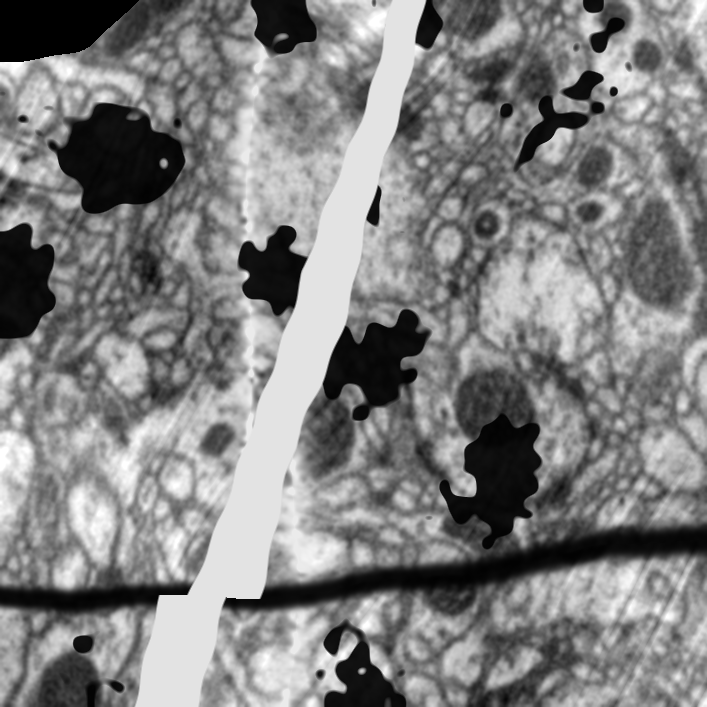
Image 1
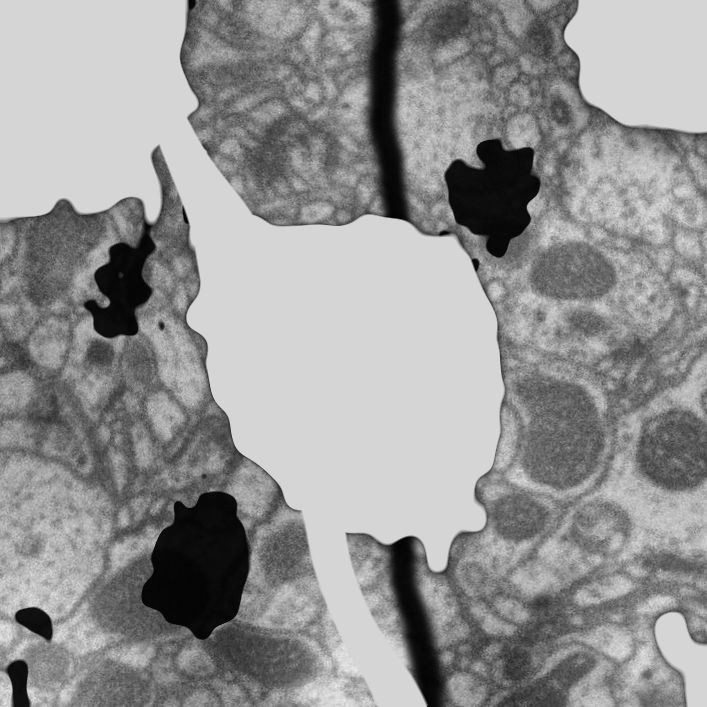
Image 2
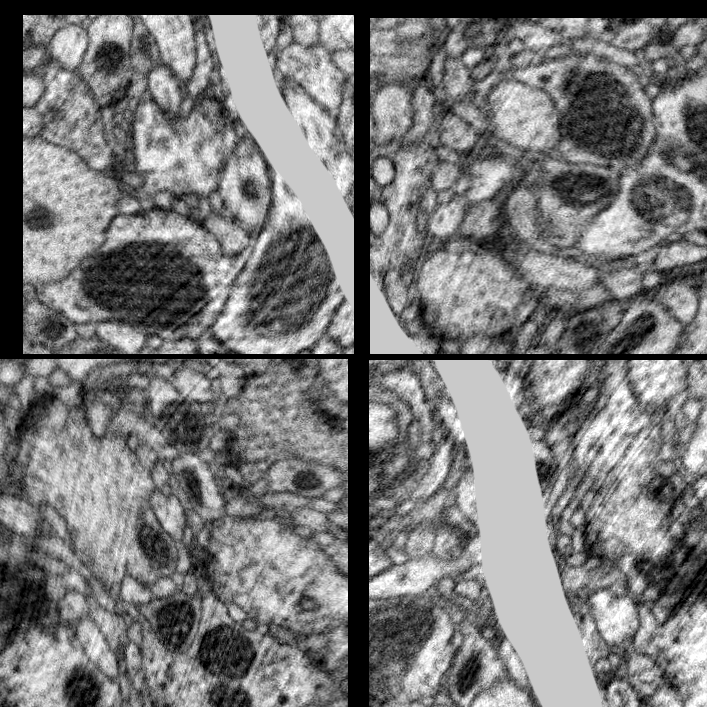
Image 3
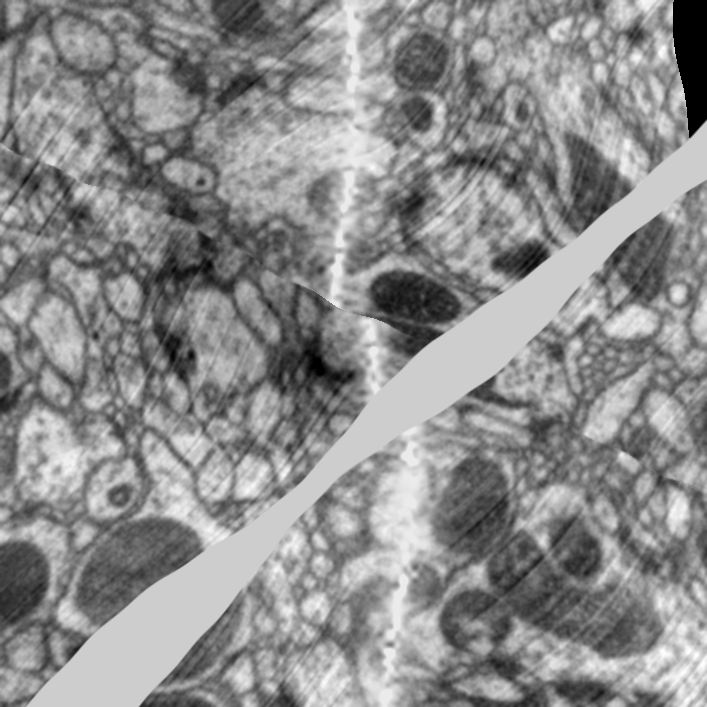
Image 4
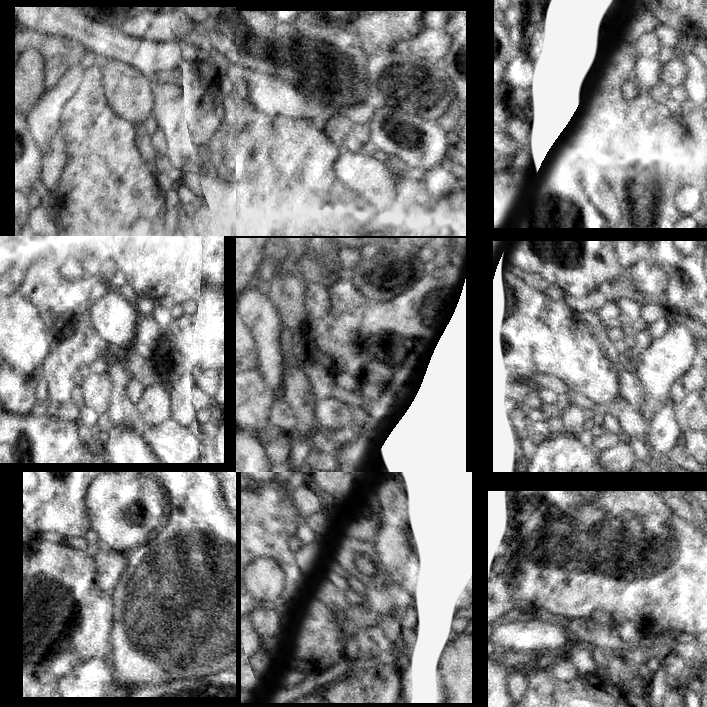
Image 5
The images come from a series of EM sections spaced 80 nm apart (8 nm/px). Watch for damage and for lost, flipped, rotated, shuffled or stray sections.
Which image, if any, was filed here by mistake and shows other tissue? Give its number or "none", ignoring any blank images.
none

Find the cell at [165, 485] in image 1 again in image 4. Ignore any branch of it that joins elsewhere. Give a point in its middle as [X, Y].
[176, 391]

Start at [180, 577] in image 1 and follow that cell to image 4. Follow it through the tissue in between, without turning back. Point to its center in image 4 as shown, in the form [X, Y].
[186, 437]

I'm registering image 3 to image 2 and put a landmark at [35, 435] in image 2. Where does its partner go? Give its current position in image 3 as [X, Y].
[52, 125]

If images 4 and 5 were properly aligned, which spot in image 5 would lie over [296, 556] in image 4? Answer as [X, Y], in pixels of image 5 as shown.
[293, 515]

